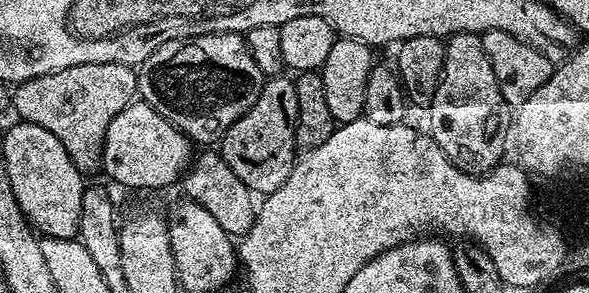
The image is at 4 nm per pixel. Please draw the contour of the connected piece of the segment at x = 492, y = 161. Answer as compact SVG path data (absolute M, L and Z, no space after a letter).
M459 33L448 36L444 40L445 60L441 70L441 79L433 94L433 99L427 105L429 111L429 127L427 133L436 145L459 169L473 175L484 175L502 162L507 147L507 108L503 93L499 93L499 81L495 81L495 69L491 69L491 61L487 61L487 53L483 53L481 35Z

